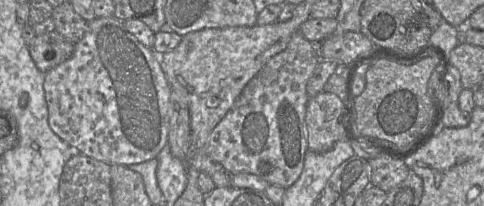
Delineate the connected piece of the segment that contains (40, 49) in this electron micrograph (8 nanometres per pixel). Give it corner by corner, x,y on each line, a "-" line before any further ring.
56,31
35,37
28,46
36,67
43,73
48,72
67,60
74,52
75,44

